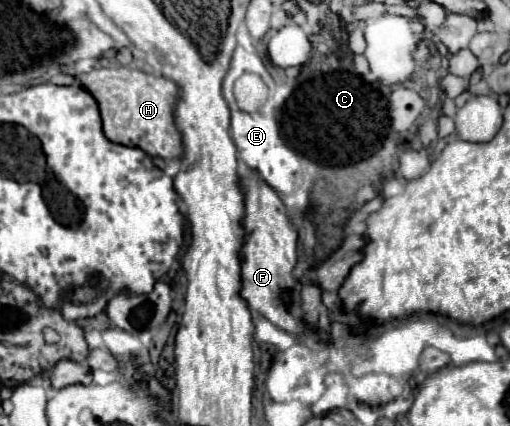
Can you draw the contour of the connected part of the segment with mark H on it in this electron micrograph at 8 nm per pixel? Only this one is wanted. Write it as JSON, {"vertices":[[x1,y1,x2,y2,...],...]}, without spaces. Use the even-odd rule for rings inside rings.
{"vertices":[[126,66,96,68,78,76,78,80,100,104,102,126,108,140,140,148,146,154,160,156,164,160,176,160,182,156,182,136,174,122,174,108,180,90,172,80]]}

